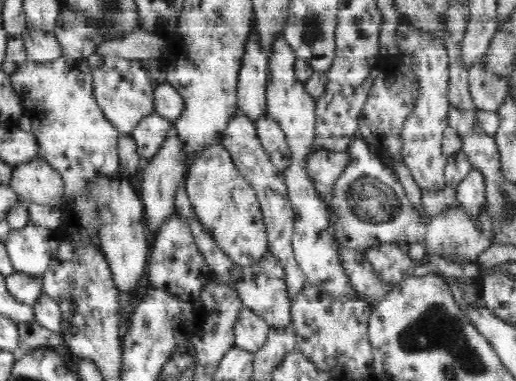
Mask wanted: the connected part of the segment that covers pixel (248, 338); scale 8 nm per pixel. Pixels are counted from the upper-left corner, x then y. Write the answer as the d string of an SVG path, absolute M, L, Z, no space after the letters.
M243 306L235 325L236 347L255 355L266 347L269 333L271 328L268 323Z

